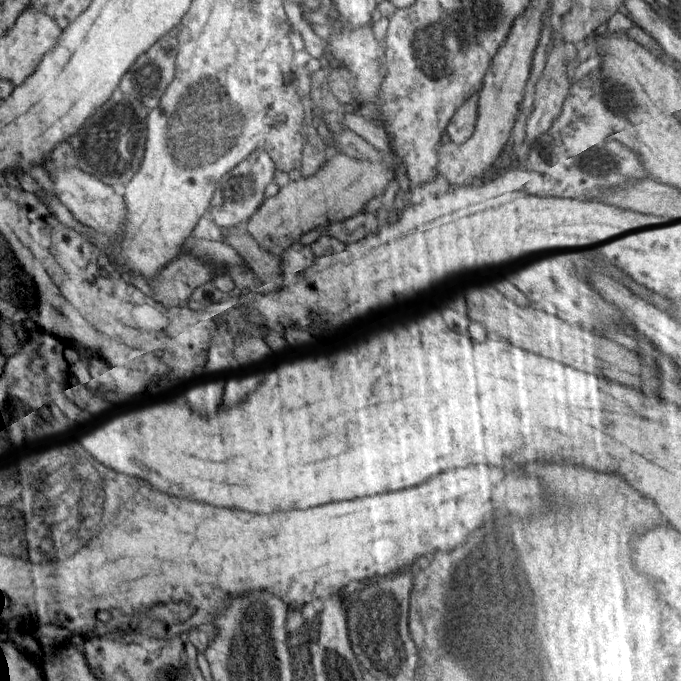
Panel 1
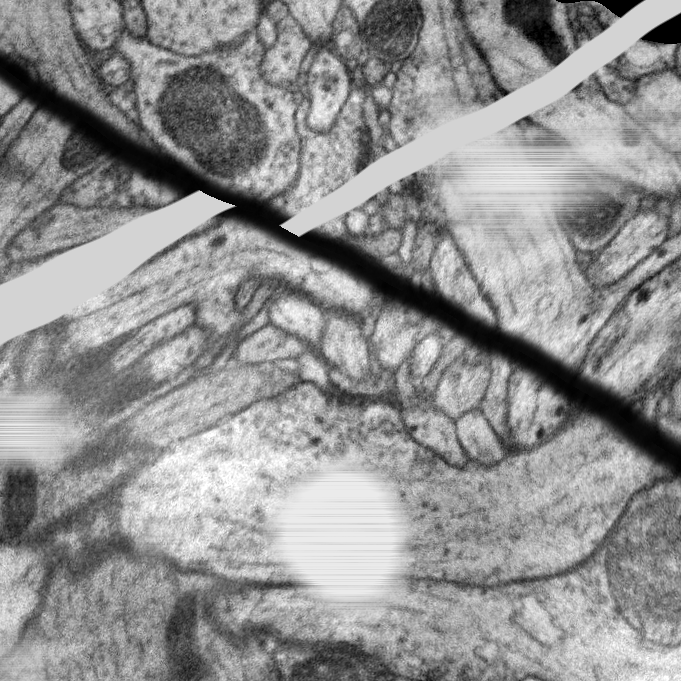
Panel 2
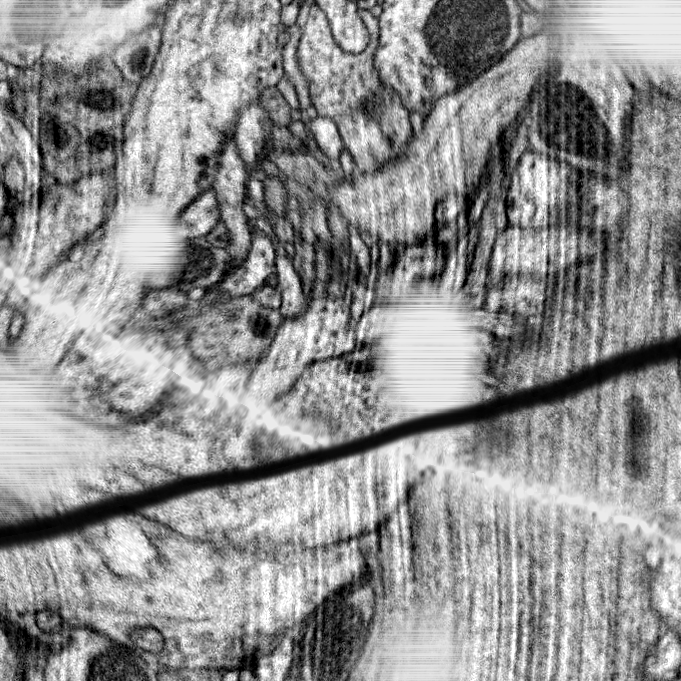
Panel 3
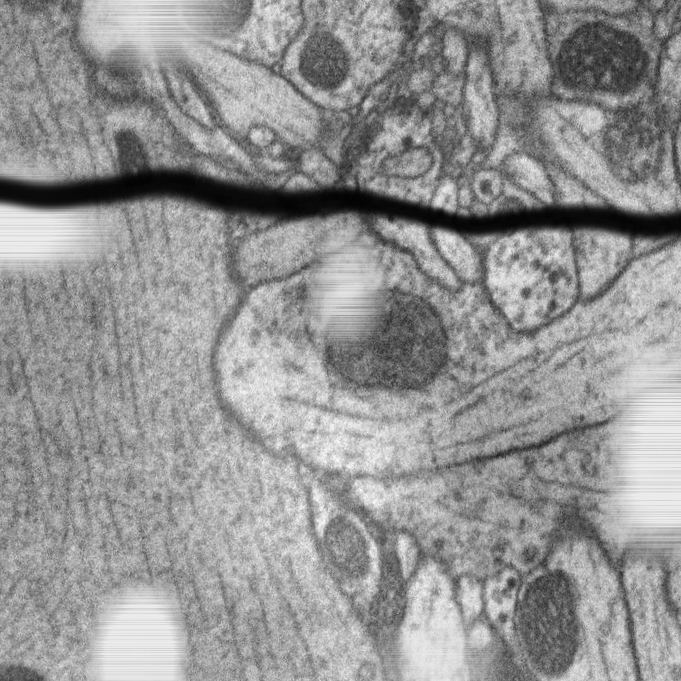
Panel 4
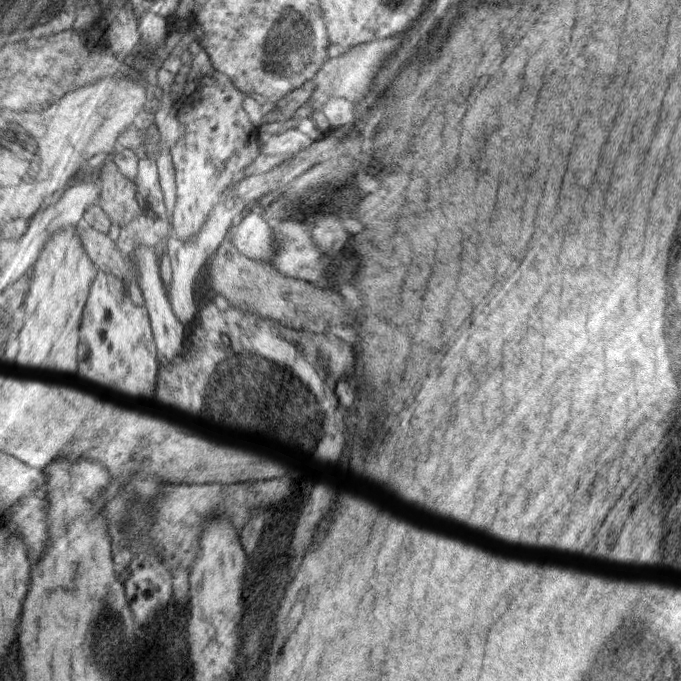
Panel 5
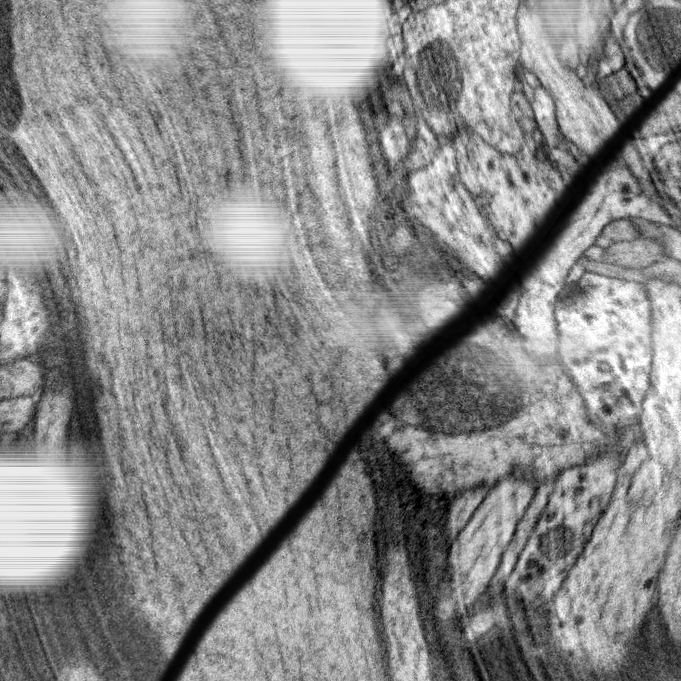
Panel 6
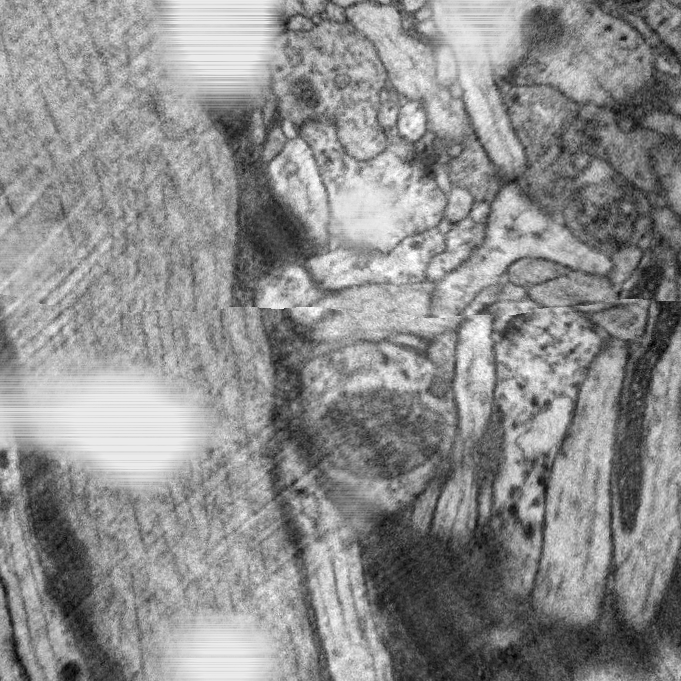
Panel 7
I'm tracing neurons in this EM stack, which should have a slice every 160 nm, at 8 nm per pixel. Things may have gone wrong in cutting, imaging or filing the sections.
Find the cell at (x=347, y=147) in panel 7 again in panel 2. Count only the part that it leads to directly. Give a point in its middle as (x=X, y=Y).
(x=333, y=161)

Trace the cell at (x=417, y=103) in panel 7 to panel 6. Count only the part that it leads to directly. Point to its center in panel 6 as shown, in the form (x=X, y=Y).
(x=545, y=110)

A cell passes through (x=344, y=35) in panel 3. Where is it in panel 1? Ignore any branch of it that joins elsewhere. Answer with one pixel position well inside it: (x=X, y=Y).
(x=355, y=2)

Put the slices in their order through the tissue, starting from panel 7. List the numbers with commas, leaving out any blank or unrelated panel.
7, 6, 5, 4, 3, 2, 1

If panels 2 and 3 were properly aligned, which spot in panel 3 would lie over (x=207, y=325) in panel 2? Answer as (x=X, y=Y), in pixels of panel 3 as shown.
(x=491, y=343)

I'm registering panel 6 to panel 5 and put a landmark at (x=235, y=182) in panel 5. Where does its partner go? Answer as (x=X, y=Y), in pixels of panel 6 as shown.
(x=488, y=255)

